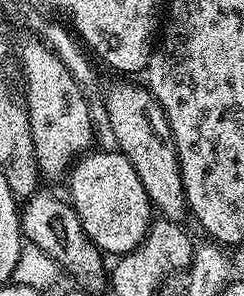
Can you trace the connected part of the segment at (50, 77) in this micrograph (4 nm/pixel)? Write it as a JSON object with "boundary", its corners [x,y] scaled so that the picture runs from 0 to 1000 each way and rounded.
{"boundary":[[[152,128],[98,139],[90,166],[78,176],[70,166],[66,216],[82,233],[82,311],[115,372],[160,584],[205,608],[266,598],[303,544],[373,510],[389,483],[373,341],[352,341],[340,287],[307,277],[238,186]]]}

